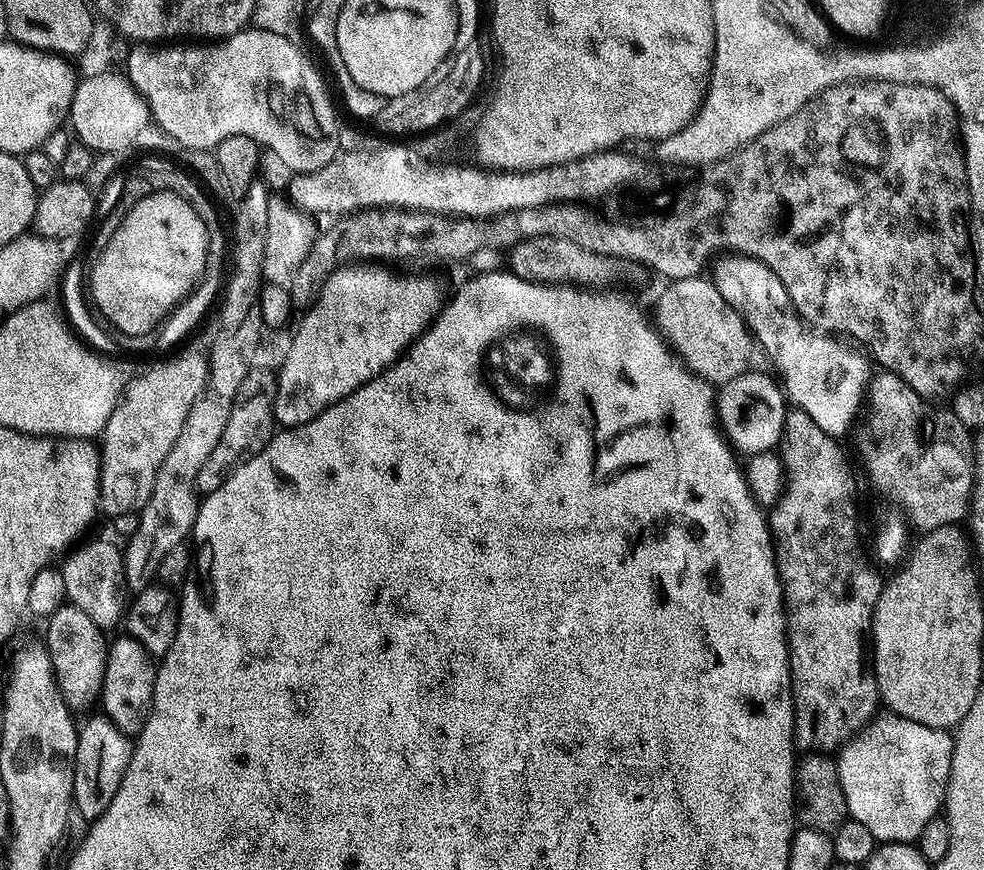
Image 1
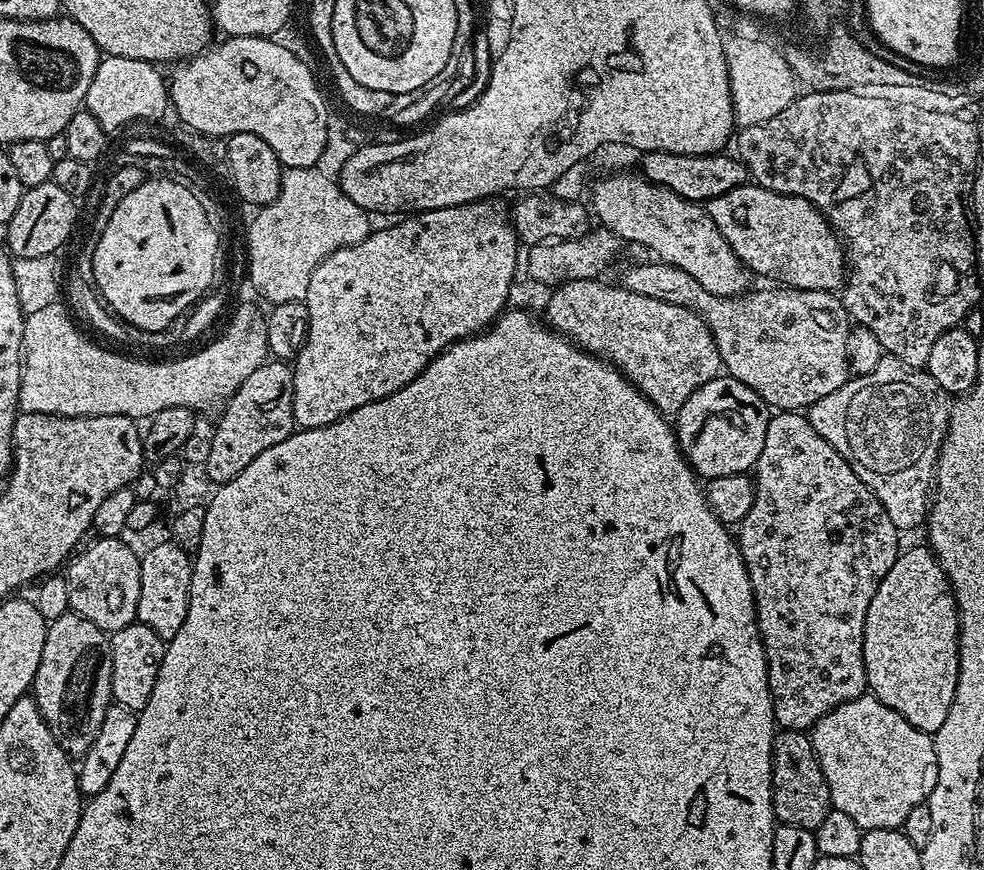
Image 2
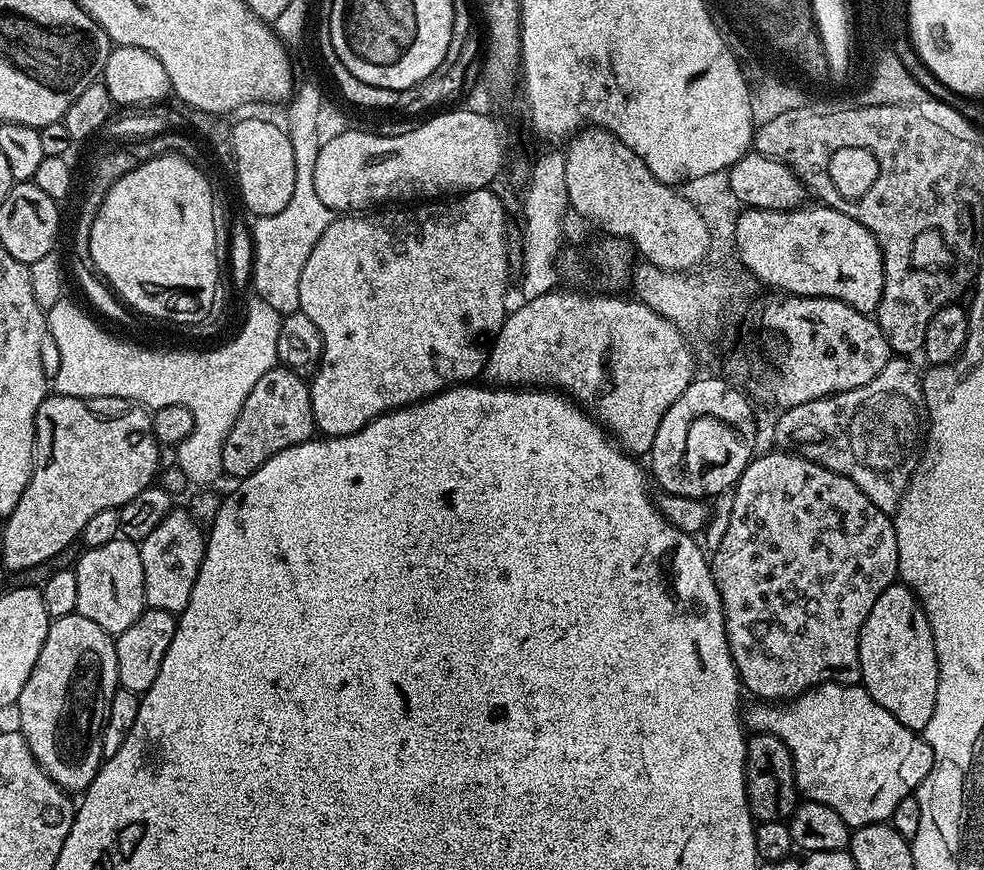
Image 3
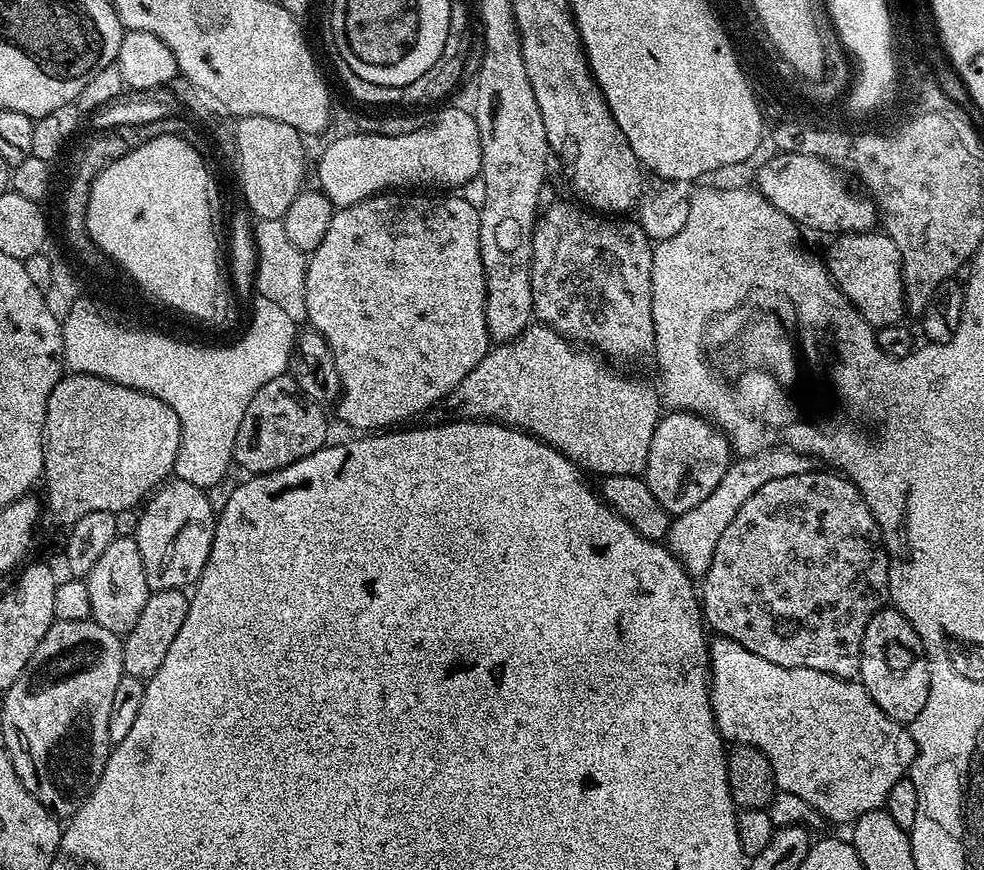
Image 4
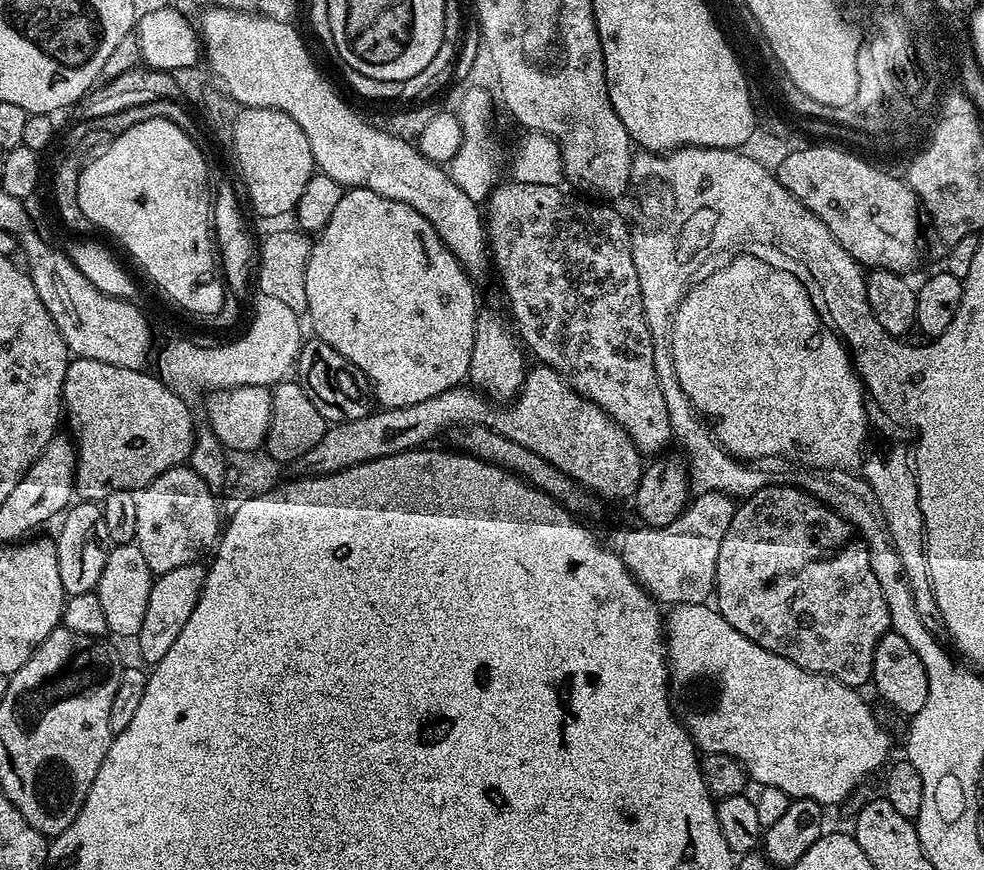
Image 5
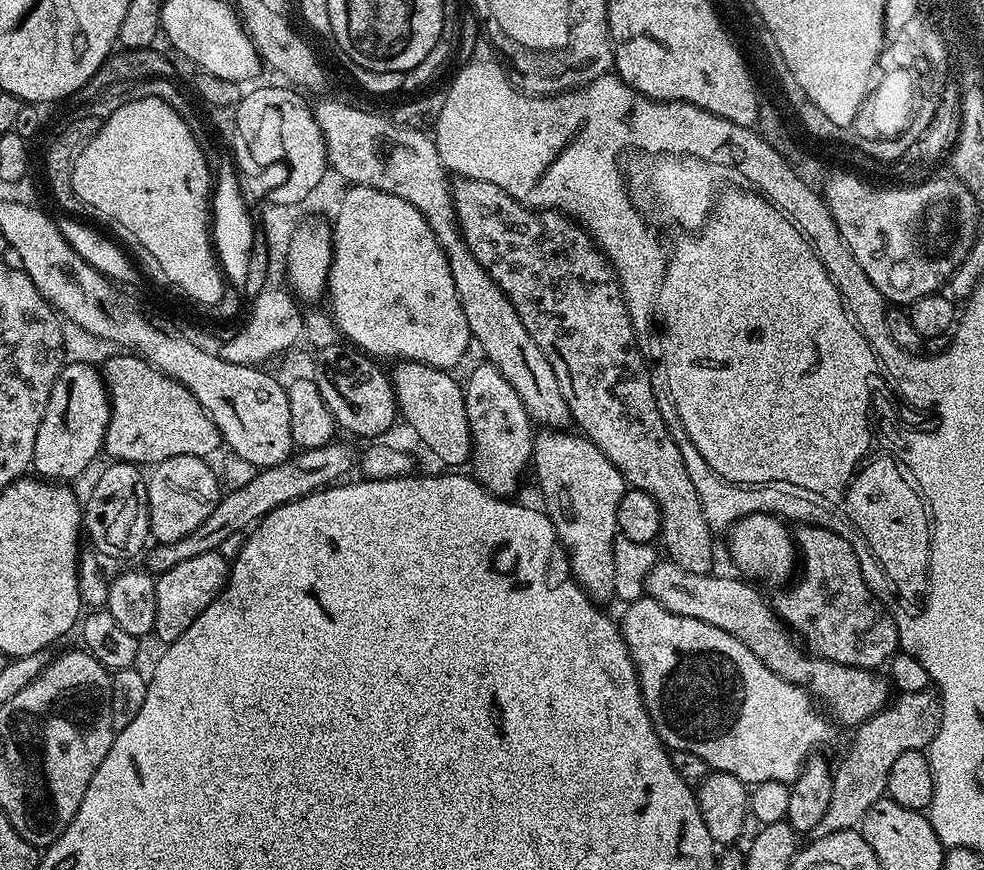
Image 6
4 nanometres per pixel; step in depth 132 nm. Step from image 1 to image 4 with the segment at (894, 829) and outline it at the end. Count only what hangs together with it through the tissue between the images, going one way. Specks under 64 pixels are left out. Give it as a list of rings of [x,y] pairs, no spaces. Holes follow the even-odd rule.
[[[717,635],[708,646],[708,666],[710,669],[710,691],[712,693],[712,709],[716,719],[716,729],[725,741],[732,744],[754,746],[766,754],[770,766],[774,770],[774,778],[779,791],[798,794],[802,802],[810,802],[814,810],[818,810],[825,821],[833,820],[836,824],[851,825],[862,814],[884,808],[886,798],[894,786],[894,782],[905,779],[909,775],[912,764],[916,761],[916,743],[912,740],[911,731],[905,730],[882,711],[870,698],[864,685],[856,680],[843,680],[837,676],[826,674],[822,670],[806,670],[805,668],[787,668],[774,666],[774,662],[766,662],[766,658],[758,658],[758,654],[750,654],[746,646],[738,646],[730,638]]]

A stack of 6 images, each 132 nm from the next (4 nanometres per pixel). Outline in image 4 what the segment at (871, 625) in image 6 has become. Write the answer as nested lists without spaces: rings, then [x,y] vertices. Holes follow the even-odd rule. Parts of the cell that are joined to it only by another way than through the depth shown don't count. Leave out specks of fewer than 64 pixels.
[[[813,470],[806,474],[790,474],[790,478],[774,478],[774,482],[766,482],[766,486],[758,486],[758,490],[754,490],[754,494],[750,494],[749,500],[742,505],[742,510],[738,510],[738,514],[734,514],[734,522],[730,522],[730,526],[726,526],[726,531],[722,533],[722,538],[718,538],[718,546],[714,549],[714,558],[702,578],[704,589],[701,587],[698,595],[702,601],[702,619],[705,625],[707,625],[709,629],[717,628],[715,631],[719,633],[719,635],[738,642],[738,646],[746,646],[746,650],[750,650],[750,654],[758,654],[758,658],[766,658],[766,662],[774,662],[774,666],[822,670],[826,674],[837,676],[843,680],[856,680],[860,675],[862,634],[866,634],[866,626],[869,624],[870,618],[874,618],[874,614],[880,608],[885,607],[886,601],[890,596],[888,591],[888,551],[884,548],[884,540],[880,537],[881,528],[878,526],[874,514],[870,514],[870,506],[866,506],[866,502],[862,498],[860,491],[856,488],[856,485],[850,483],[848,477],[843,474],[837,474],[832,470],[827,471],[828,472],[819,472],[819,470]]]

